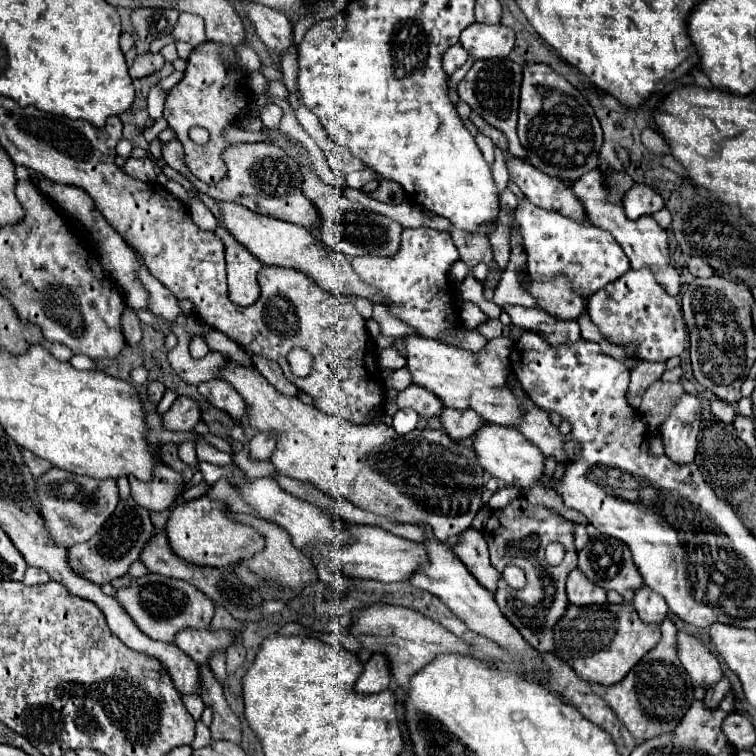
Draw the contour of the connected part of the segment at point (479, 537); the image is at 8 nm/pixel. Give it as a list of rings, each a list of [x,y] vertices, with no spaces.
[[[467,528],[459,534],[459,542],[453,544],[453,552],[461,558],[461,562],[467,566],[467,570],[479,580],[481,586],[487,590],[497,588],[497,570],[489,562],[489,550],[483,540],[483,534],[475,528]]]

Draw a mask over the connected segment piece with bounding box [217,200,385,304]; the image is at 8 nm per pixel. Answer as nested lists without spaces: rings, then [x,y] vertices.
[[[219,202],[217,206],[221,210],[221,224],[235,236],[235,240],[245,246],[261,264],[271,264],[271,266],[289,266],[303,270],[309,274],[321,288],[337,294],[337,296],[361,296],[373,302],[383,302],[383,296],[369,284],[361,282],[357,274],[353,272],[349,258],[339,252],[329,252],[321,240],[317,240],[307,228],[289,224],[283,220],[275,220],[269,216],[261,216],[255,212],[249,212],[245,206],[233,204],[233,202]]]

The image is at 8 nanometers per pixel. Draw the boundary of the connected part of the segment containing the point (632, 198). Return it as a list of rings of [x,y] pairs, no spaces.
[[[633,184],[633,188],[629,188],[629,192],[625,192],[623,208],[631,220],[637,220],[645,214],[653,214],[653,212],[661,210],[663,198],[647,184]]]

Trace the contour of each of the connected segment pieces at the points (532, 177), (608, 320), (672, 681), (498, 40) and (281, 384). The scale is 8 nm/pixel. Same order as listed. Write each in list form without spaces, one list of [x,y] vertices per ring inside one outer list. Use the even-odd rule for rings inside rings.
[[[509,156],[505,166],[511,176],[509,180],[515,182],[533,204],[539,204],[539,208],[557,210],[557,212],[561,212],[565,216],[573,216],[577,220],[585,218],[581,202],[575,200],[571,188],[567,184],[563,184],[561,180],[545,176],[543,172],[533,168],[529,162],[515,158],[515,156]]]
[[[649,268],[629,270],[625,272],[625,276],[621,276],[613,284],[607,284],[599,292],[595,292],[589,298],[589,316],[605,340],[635,354],[641,362],[665,362],[673,356],[681,356],[681,352],[685,350],[687,332],[685,332],[685,320],[683,320],[681,306],[677,304],[673,296],[665,292],[665,288],[657,282],[657,278],[653,276]]]
[[[665,618],[665,622],[661,624],[659,644],[649,654],[645,654],[641,662],[621,682],[613,686],[591,684],[591,688],[613,708],[613,714],[627,726],[627,730],[637,742],[645,742],[653,736],[673,732],[673,728],[677,728],[681,716],[685,716],[689,704],[693,702],[693,684],[685,668],[681,668],[681,660],[677,656],[675,624]]]
[[[471,24],[461,32],[461,46],[477,60],[485,58],[505,58],[515,44],[515,34],[511,28],[497,24]]]
[[[251,356],[251,360],[253,360],[255,368],[265,376],[265,380],[267,380],[269,384],[273,384],[273,388],[277,388],[277,392],[281,392],[281,394],[285,394],[285,396],[291,396],[291,398],[299,398],[301,392],[299,392],[293,384],[289,384],[289,382],[285,380],[285,376],[283,376],[283,372],[281,372],[281,368],[279,368],[277,362],[265,360],[265,358],[261,358],[261,356]]]

